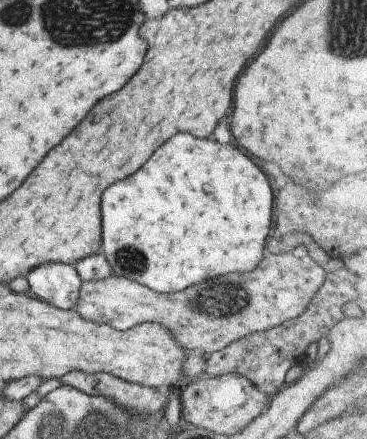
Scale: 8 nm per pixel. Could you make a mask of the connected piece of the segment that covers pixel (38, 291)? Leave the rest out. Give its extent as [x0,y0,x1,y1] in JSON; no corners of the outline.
[25,263,81,309]

